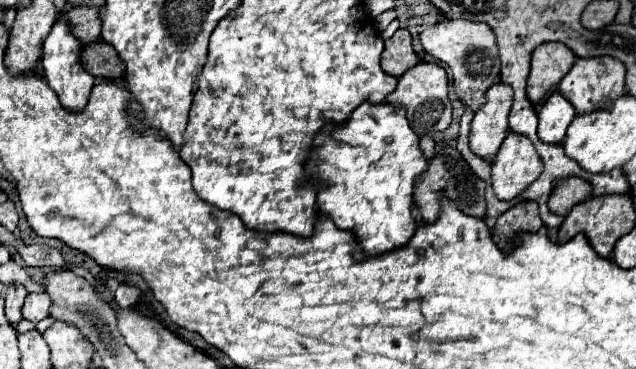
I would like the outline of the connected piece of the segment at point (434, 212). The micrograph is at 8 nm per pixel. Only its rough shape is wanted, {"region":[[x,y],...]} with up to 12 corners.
{"region":[[450,145],[416,179],[424,221],[438,217],[438,191],[472,217],[486,215],[484,181]]}

